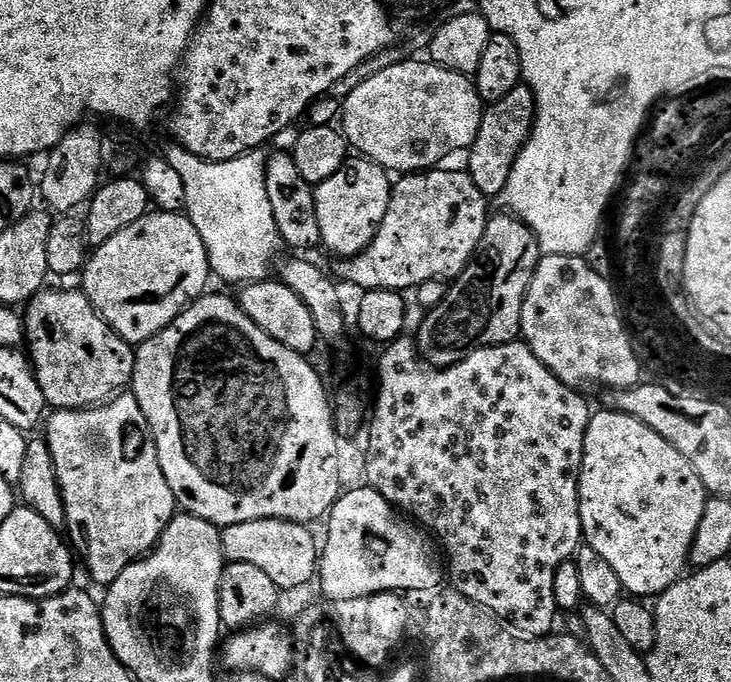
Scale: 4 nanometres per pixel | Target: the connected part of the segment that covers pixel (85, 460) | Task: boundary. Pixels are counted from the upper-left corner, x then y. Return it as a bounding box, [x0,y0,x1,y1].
[46,394,177,586]

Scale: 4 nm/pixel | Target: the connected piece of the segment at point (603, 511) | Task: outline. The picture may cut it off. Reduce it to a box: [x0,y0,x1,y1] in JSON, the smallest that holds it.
[580,411,710,598]

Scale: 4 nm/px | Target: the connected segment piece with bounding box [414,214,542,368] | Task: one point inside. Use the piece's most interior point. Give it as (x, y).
(483, 307)

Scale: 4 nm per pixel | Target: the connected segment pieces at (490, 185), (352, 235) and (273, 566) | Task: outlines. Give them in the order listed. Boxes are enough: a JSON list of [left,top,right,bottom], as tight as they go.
[[466,82,536,198],[314,158,393,258],[220,518,318,594]]

